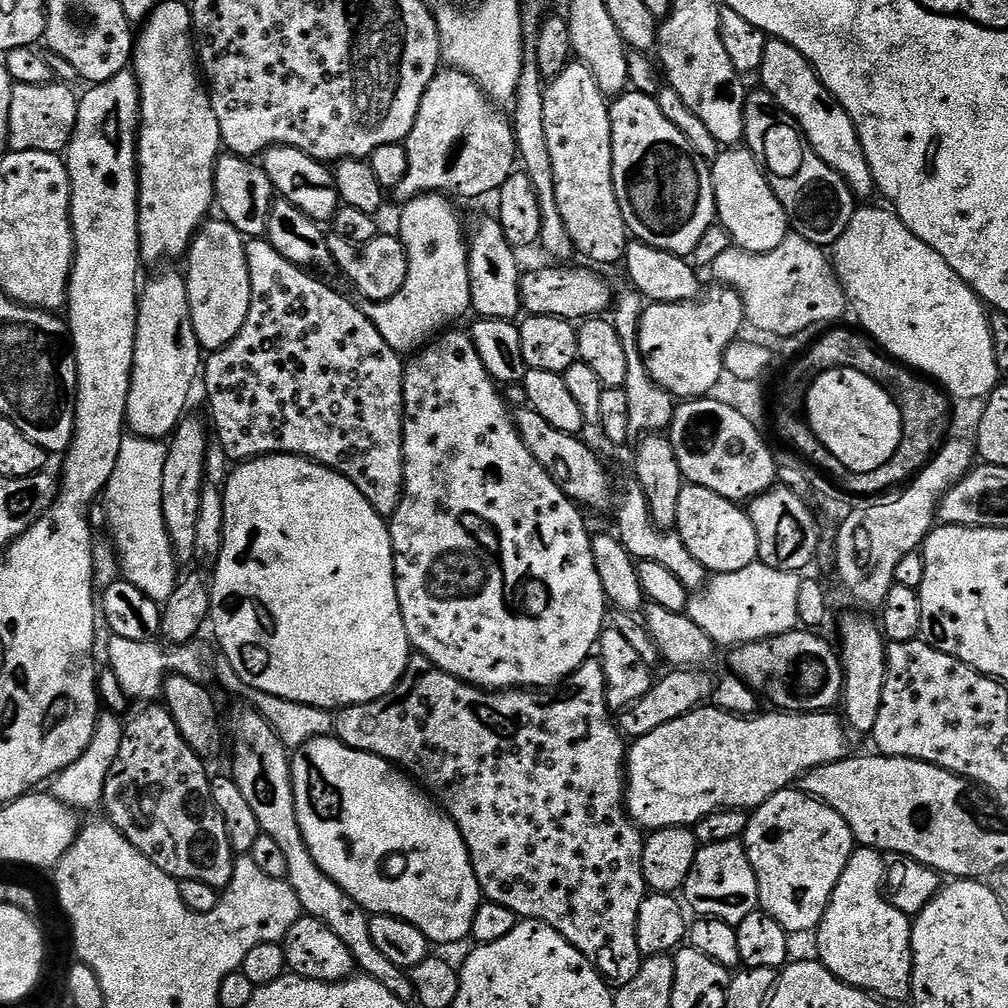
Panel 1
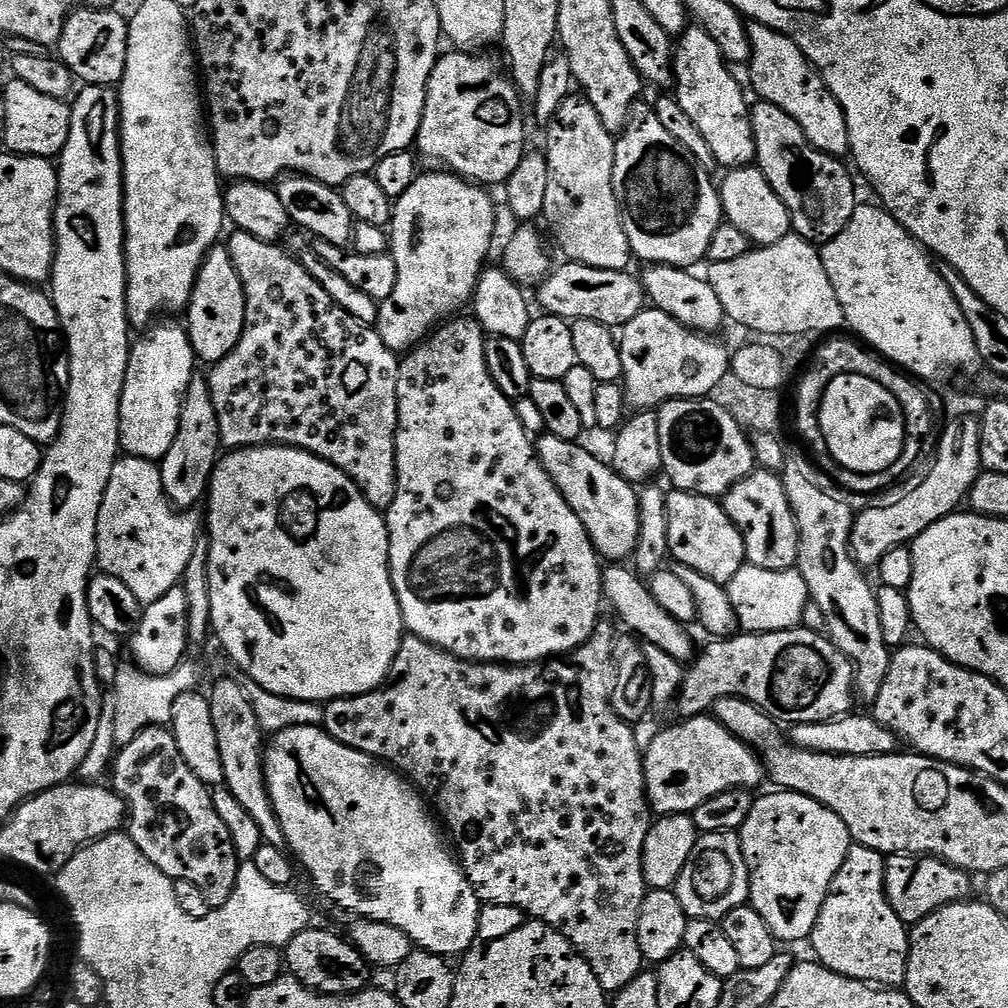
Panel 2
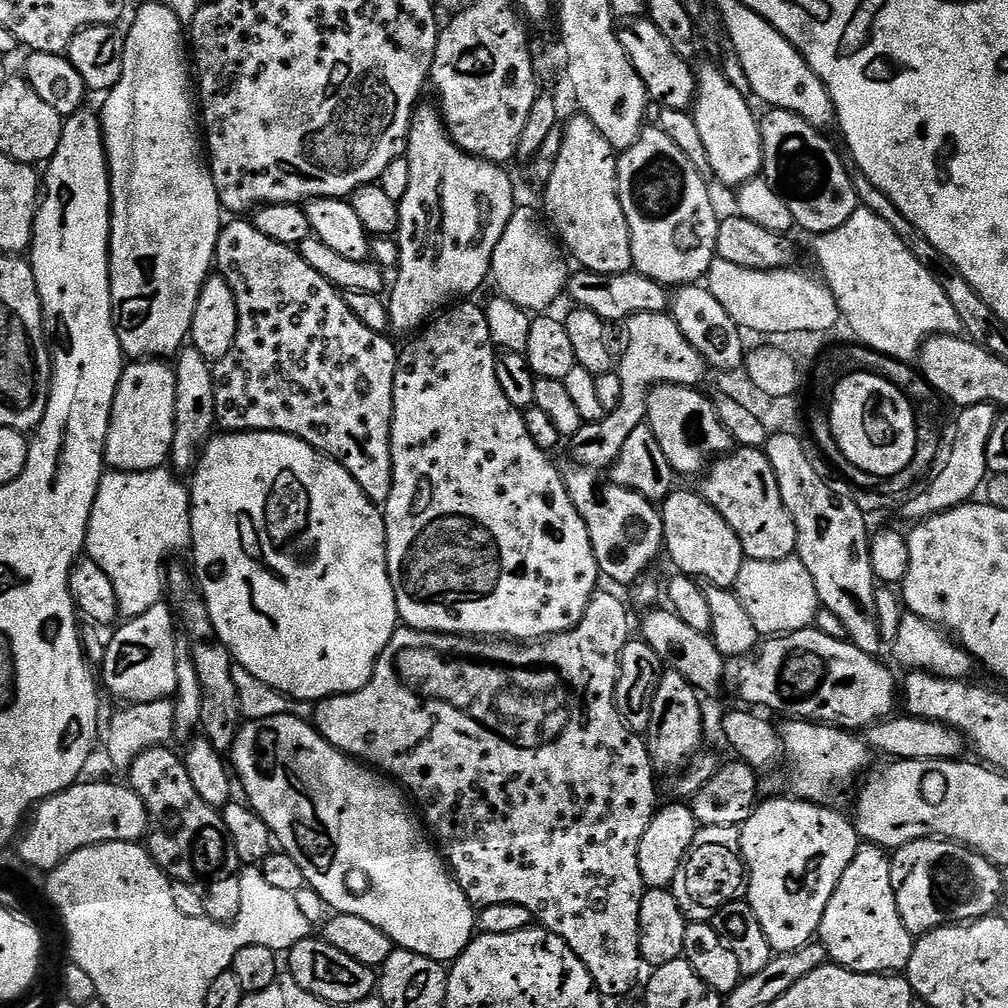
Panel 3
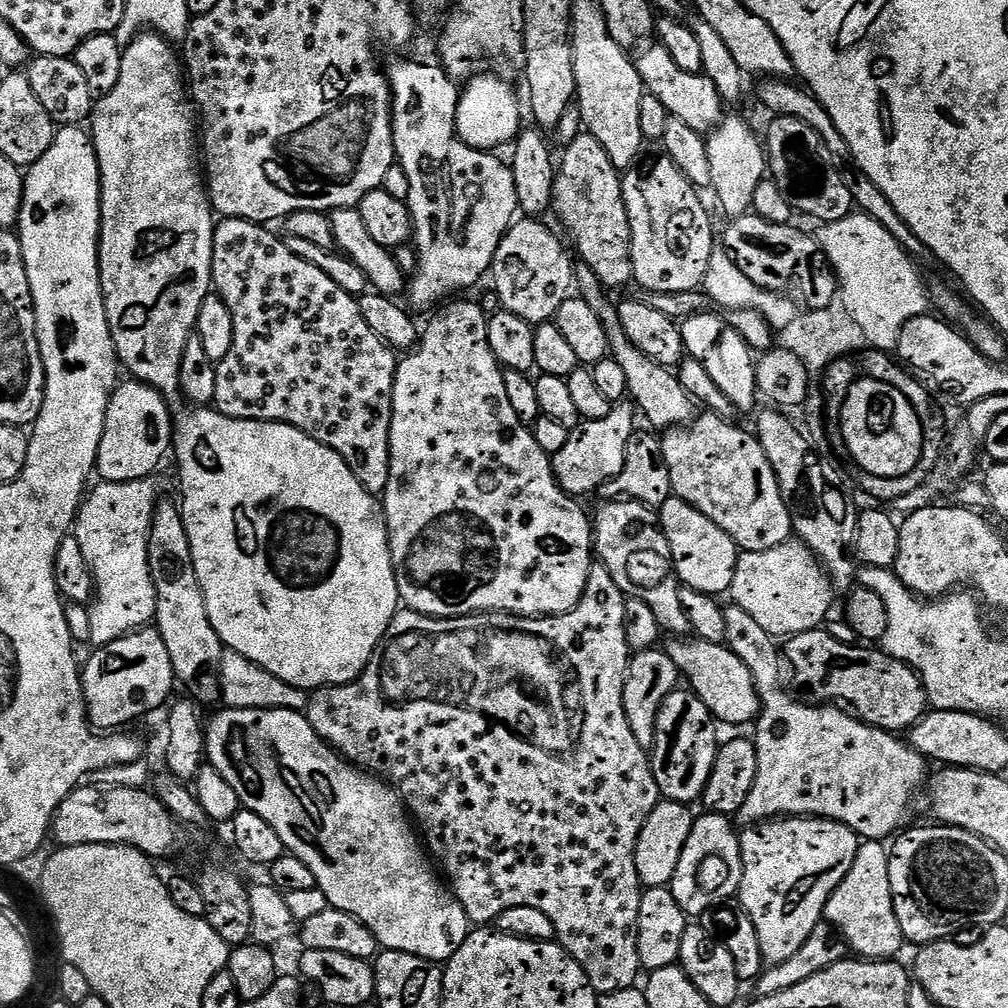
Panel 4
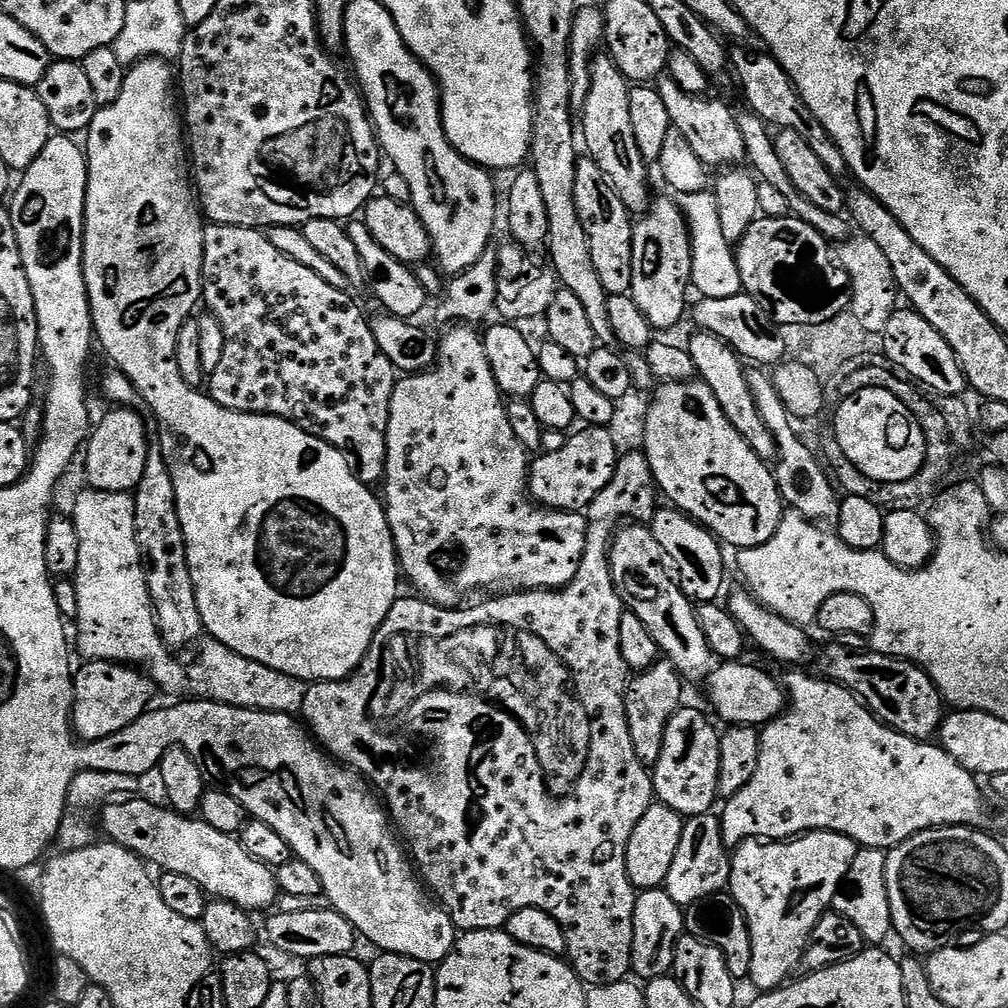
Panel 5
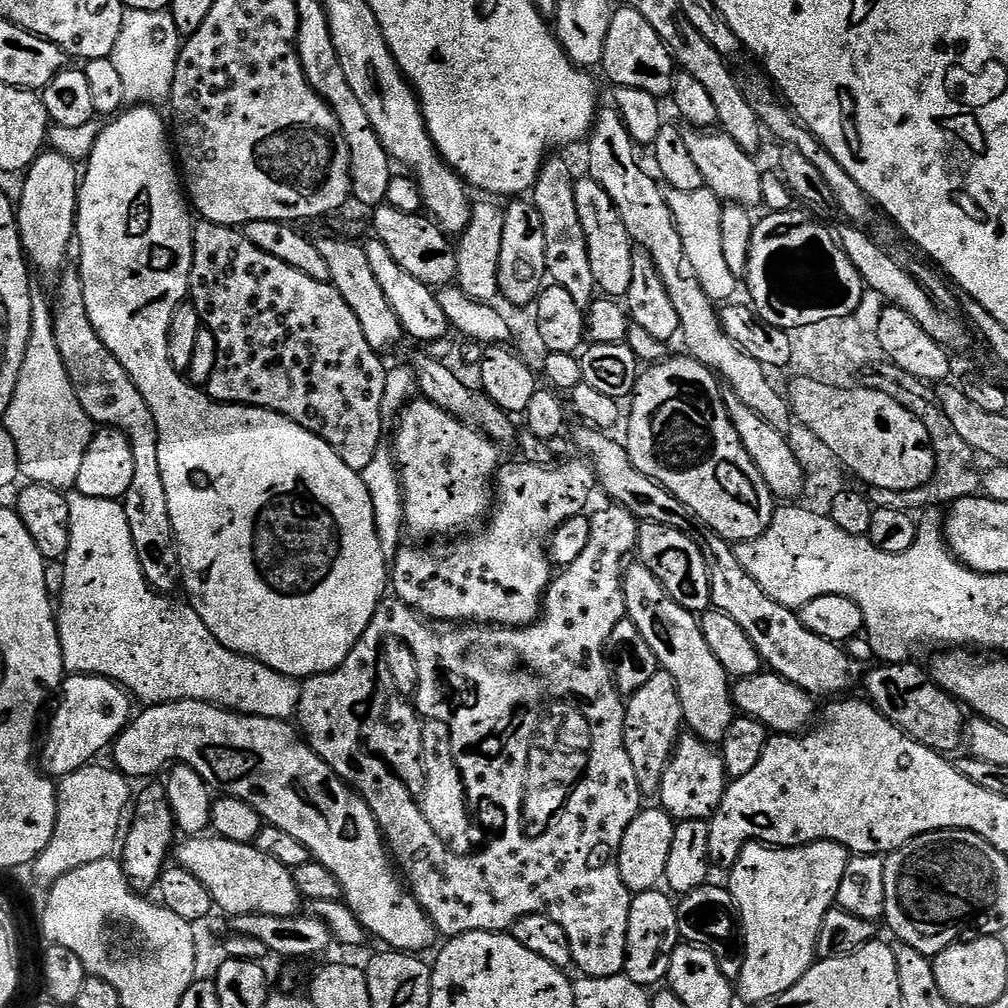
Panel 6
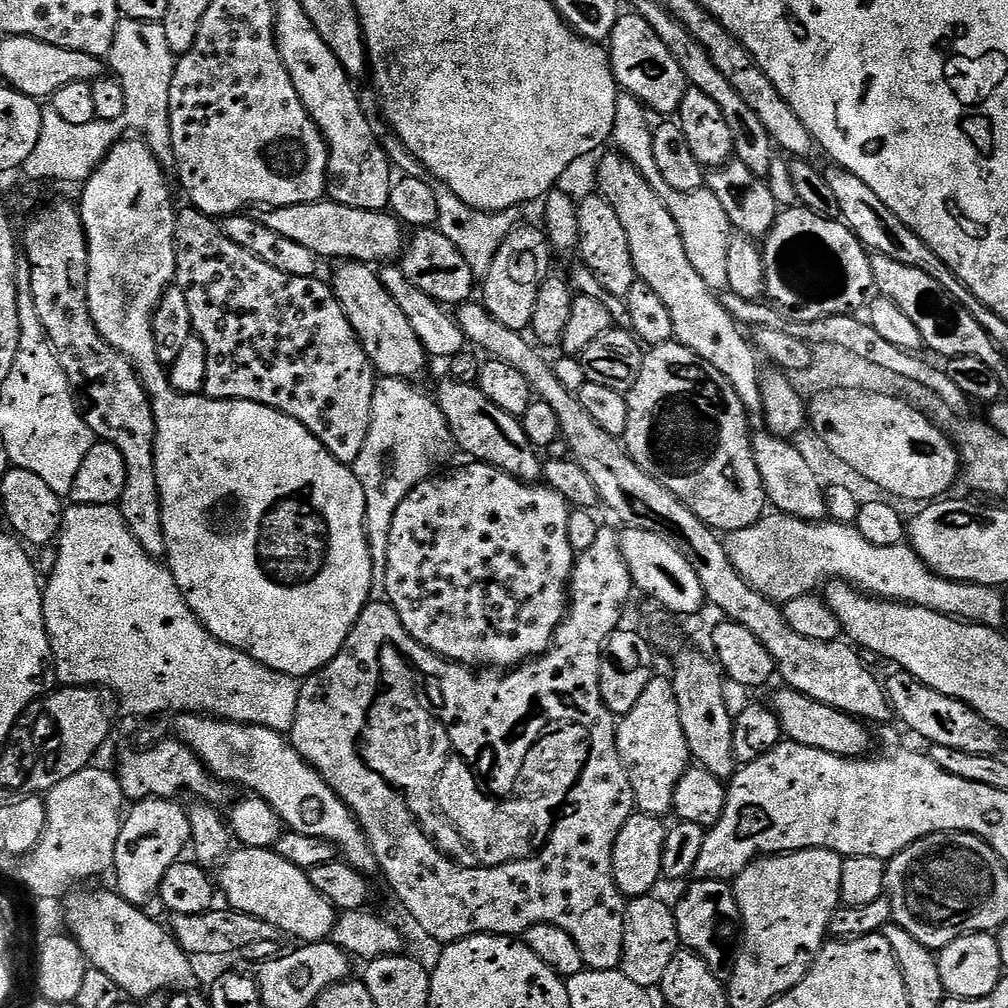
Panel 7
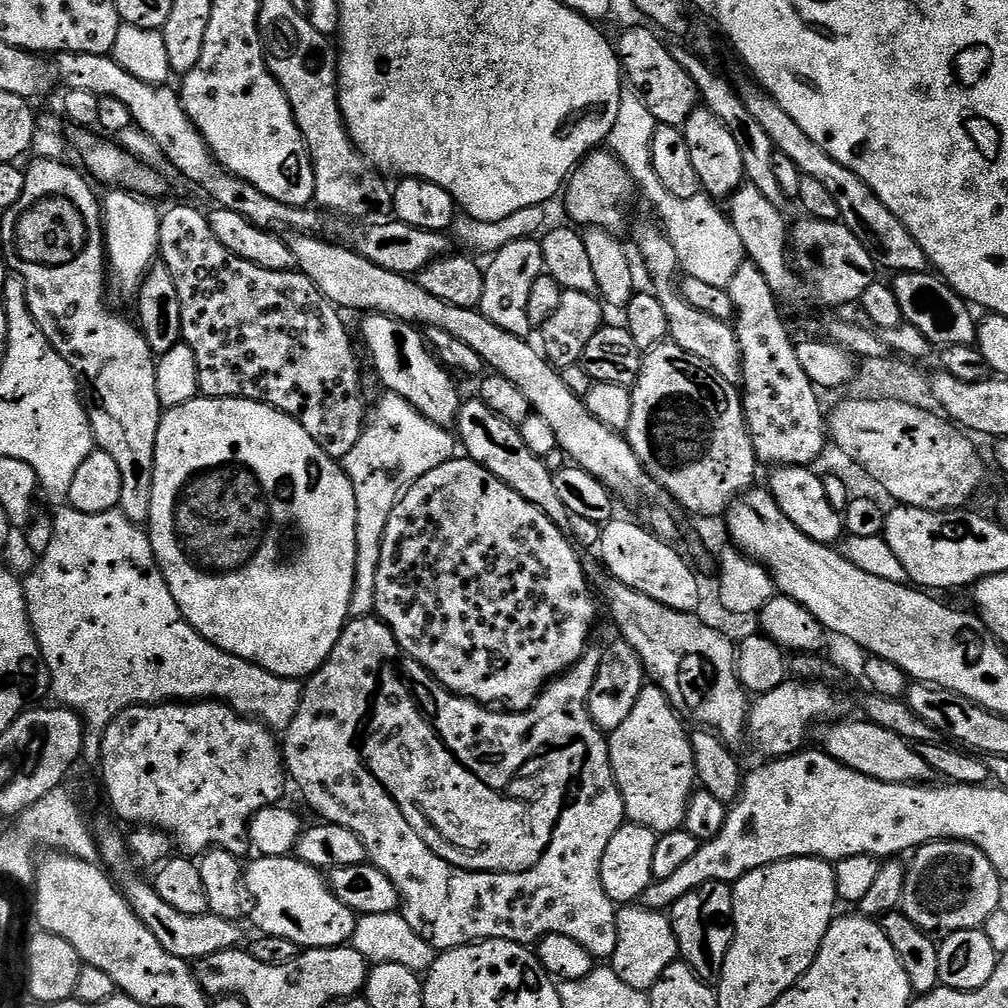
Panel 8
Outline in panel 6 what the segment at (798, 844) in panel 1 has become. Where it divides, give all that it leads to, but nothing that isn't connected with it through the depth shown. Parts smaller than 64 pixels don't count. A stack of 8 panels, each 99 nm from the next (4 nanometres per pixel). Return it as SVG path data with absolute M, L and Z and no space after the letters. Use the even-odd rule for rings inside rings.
M819 840L802 848L773 848L767 844L748 844L727 873L726 887L740 911L744 927L744 961L738 981L738 996L752 1006L778 998L790 990L810 970L817 959L818 930L822 918L836 904L838 886L850 859L848 849L834 842Z

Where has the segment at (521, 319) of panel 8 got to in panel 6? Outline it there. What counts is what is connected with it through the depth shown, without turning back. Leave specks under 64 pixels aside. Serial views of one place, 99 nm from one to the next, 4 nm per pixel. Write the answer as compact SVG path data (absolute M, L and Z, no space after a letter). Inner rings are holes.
M524 198L509 204L512 205L507 206L504 213L501 258L497 266L499 295L512 304L526 305L535 301L546 284L546 234L542 230L542 214L538 214L535 204Z

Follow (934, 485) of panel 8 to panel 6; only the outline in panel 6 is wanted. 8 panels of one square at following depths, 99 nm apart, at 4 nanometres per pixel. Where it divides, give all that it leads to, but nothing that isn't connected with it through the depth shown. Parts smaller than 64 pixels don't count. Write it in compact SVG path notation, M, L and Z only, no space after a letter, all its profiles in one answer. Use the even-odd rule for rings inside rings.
M792 376L786 399L795 423L813 431L845 469L848 467L870 487L881 488L881 493L886 494L890 490L914 490L922 486L935 474L936 468L936 454L926 426L911 410L903 408L894 398L882 394L877 388L858 387L835 388L812 378Z

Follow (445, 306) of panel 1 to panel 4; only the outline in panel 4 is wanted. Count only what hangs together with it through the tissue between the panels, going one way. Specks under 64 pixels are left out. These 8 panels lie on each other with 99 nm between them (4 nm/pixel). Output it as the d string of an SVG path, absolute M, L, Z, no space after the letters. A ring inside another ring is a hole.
M396 60L386 68L386 75L392 90L392 142L398 166L410 182L406 203L412 215L416 244L416 277L413 280L411 277L406 297L416 308L435 309L441 302L463 293L460 292L463 288L472 288L483 276L485 279L489 275L495 251L517 219L518 205L511 167L496 157L499 155L472 148L456 133L461 89L443 67L433 64Z

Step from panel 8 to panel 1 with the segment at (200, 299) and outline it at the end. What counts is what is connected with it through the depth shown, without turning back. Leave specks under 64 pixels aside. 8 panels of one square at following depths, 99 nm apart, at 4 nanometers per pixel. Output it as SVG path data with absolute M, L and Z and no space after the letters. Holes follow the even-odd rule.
M249 239L247 243L245 243L244 249L246 250L246 266L250 270L250 290L252 291L252 301L250 302L250 310L246 314L246 322L242 326L239 334L232 339L228 345L211 353L211 355L207 357L206 363L202 368L202 388L204 384L205 390L208 391L208 408L212 411L210 424L214 429L215 439L222 446L232 462L243 462L245 460L255 460L258 456L278 456L281 454L286 456L304 456L307 460L315 460L317 464L323 464L326 468L333 468L335 472L345 476L345 478L367 498L370 506L374 506L374 510L379 516L385 518L392 517L398 510L401 498L404 497L404 370L406 364L402 359L401 353L395 352L390 346L386 346L386 338L382 338L382 334L378 334L378 330L372 325L370 318L368 318L362 310L358 310L348 296L346 298L342 293L335 292L330 285L323 284L323 282L320 281L323 279L317 278L311 271L299 268L294 262L282 258L282 254L278 254L278 250L274 250L274 246L268 243L267 239Z

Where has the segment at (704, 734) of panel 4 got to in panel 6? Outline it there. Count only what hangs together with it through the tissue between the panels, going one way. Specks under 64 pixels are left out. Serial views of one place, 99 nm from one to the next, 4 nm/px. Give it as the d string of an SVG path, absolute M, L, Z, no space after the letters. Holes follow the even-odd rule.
M691 734L681 735L672 760L662 774L658 793L659 807L669 812L673 820L707 820L722 802L724 792L730 783L728 771L724 768L724 758L713 745Z

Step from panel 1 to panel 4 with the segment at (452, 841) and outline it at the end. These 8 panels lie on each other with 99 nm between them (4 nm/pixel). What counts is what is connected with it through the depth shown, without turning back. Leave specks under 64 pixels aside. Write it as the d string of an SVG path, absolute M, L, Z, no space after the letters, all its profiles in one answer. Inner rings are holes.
M225 707L223 711L218 713L212 721L207 721L204 730L204 754L207 763L214 770L218 770L218 774L222 774L222 778L226 778L226 782L230 782L230 786L234 786L234 794L238 794L241 805L250 809L254 814L258 814L258 818L266 818L266 822L270 822L270 826L274 826L278 838L282 838L285 849L291 855L302 858L302 862L306 862L306 866L310 866L310 870L314 873L316 879L318 892L321 892L328 899L325 901L331 907L342 910L362 921L372 931L376 943L381 949L389 952L414 954L418 958L426 958L433 962L447 962L460 949L462 942L466 942L470 931L470 921L468 915L462 910L460 903L457 902L456 897L442 883L433 861L426 855L425 849L414 831L410 813L404 801L400 799L399 792L391 784L377 778L371 771L357 768L355 764L345 760L332 745L327 744L316 733L314 726L304 712L229 707Z

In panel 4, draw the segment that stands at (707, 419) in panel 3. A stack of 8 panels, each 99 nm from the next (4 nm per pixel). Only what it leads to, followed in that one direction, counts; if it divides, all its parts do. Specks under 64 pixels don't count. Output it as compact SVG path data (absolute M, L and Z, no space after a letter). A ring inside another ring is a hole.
M580 262L575 265L574 271L574 284L578 289L579 299L590 302L590 310L594 310L594 314L598 314L598 319L606 330L611 359L616 360L618 366L622 366L623 372L626 373L628 396L631 403L638 409L639 415L641 412L653 424L649 425L656 430L678 428L689 423L694 416L694 411L692 412L694 400L683 389L677 373L673 369L665 368L663 364L654 362L646 354L642 354L642 350L638 350L638 346L634 346L634 342L630 342L626 330L622 330L619 307L608 301L609 293L594 274L594 270L590 270L590 266Z

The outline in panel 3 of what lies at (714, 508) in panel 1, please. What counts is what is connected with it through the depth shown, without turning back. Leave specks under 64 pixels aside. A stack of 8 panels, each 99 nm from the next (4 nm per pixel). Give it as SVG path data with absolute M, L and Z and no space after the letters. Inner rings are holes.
M699 491L671 492L662 501L662 523L666 556L680 567L677 569L683 575L701 581L709 580L707 583L717 588L731 589L735 585L740 567L746 559L742 542L726 518L722 518L722 514L718 514L718 510L714 510L714 506L710 506Z

